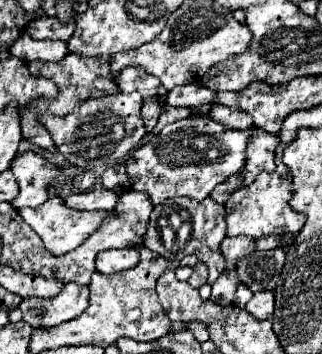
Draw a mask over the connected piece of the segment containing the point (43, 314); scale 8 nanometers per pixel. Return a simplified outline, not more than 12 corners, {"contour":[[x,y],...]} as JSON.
{"contour":[[66,284],[56,298],[26,298],[22,320],[52,328],[80,316],[88,286]]}

